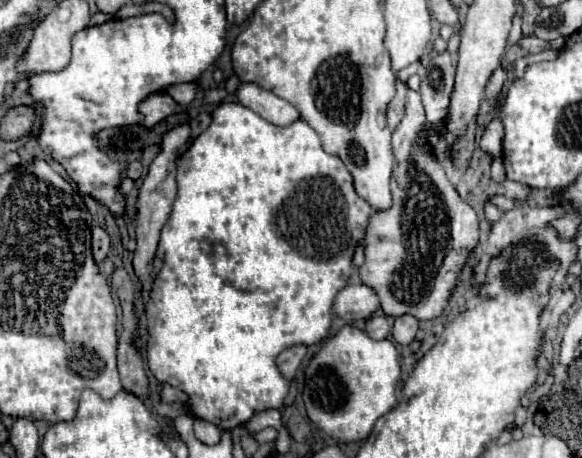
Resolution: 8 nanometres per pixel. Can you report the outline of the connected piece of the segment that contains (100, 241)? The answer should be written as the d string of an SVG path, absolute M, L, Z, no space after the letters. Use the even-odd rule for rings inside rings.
M101 227L91 229L91 251L97 263L101 263L109 253L109 235Z

